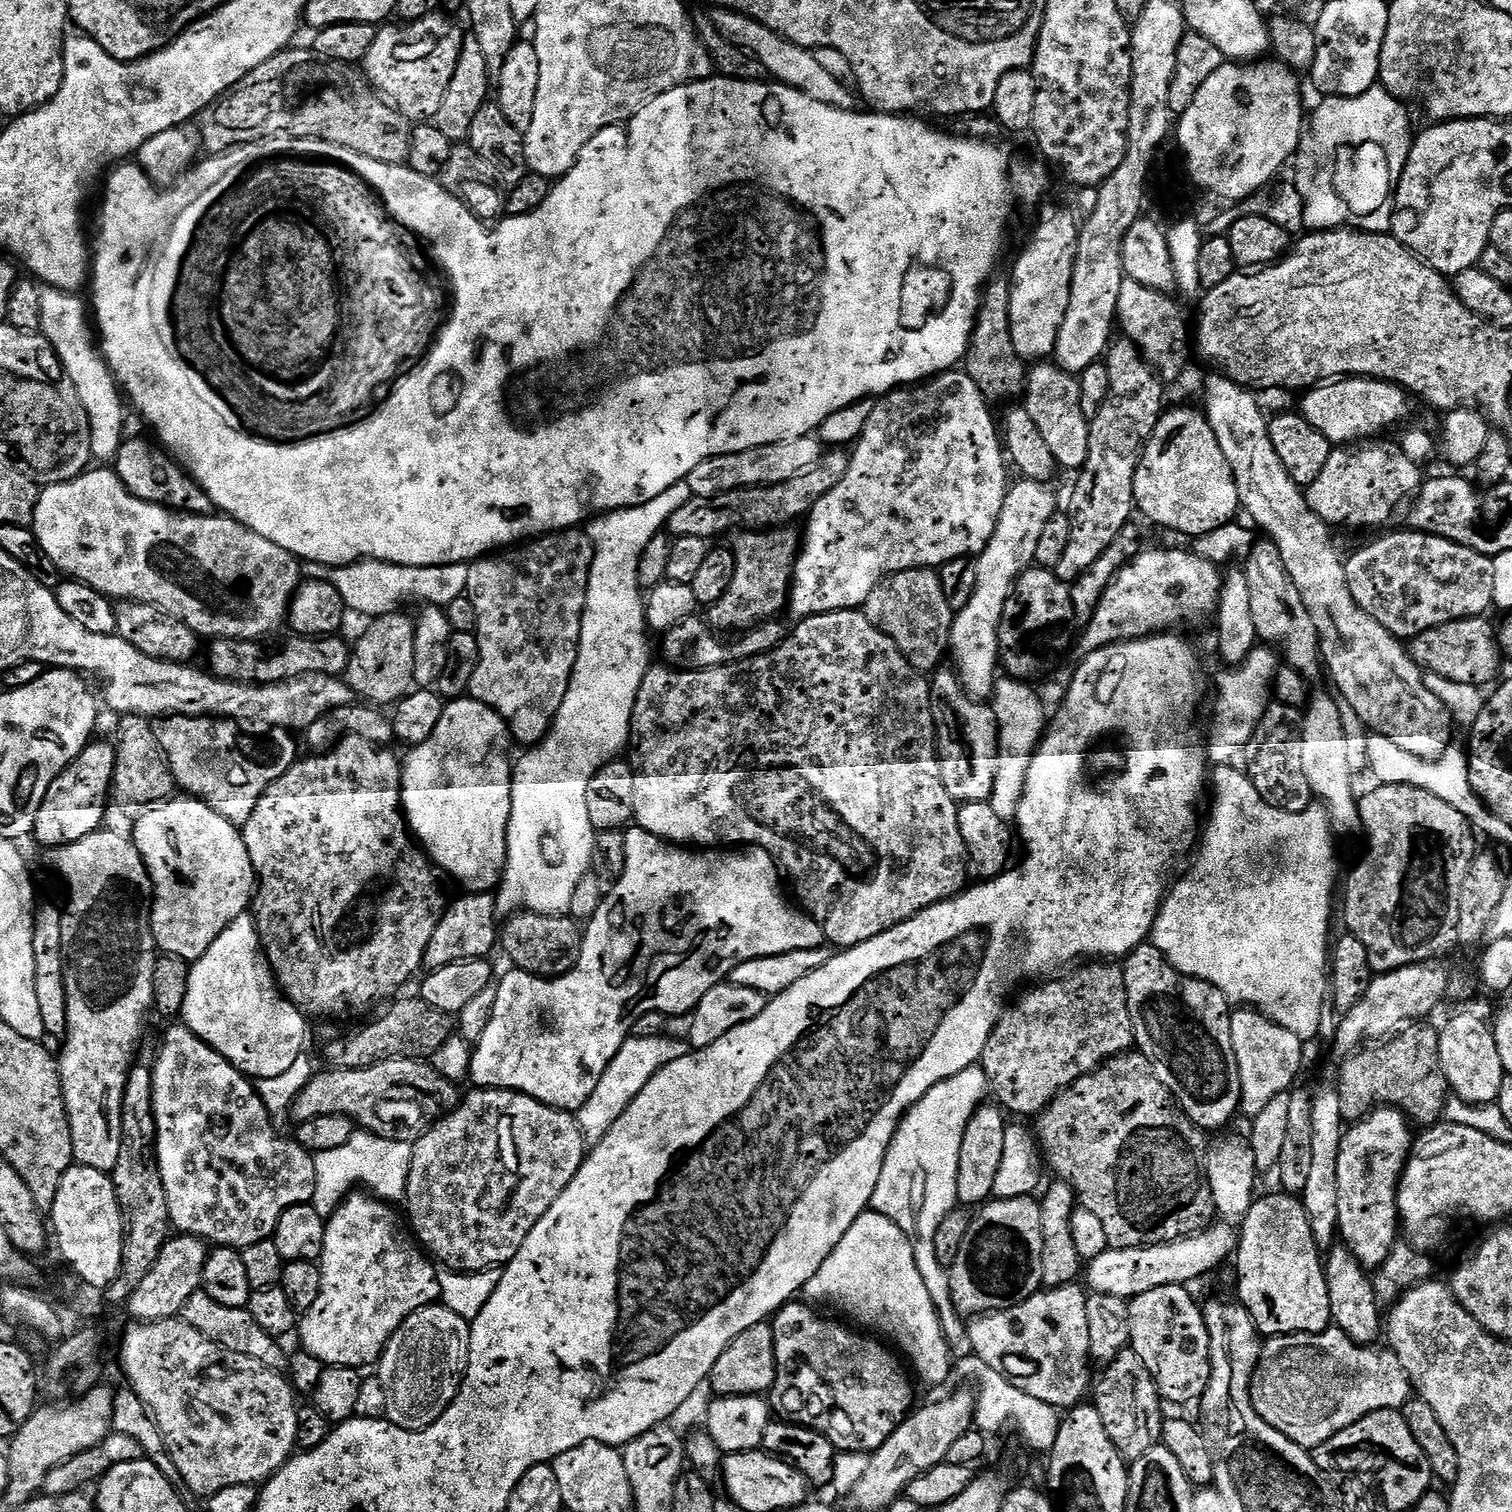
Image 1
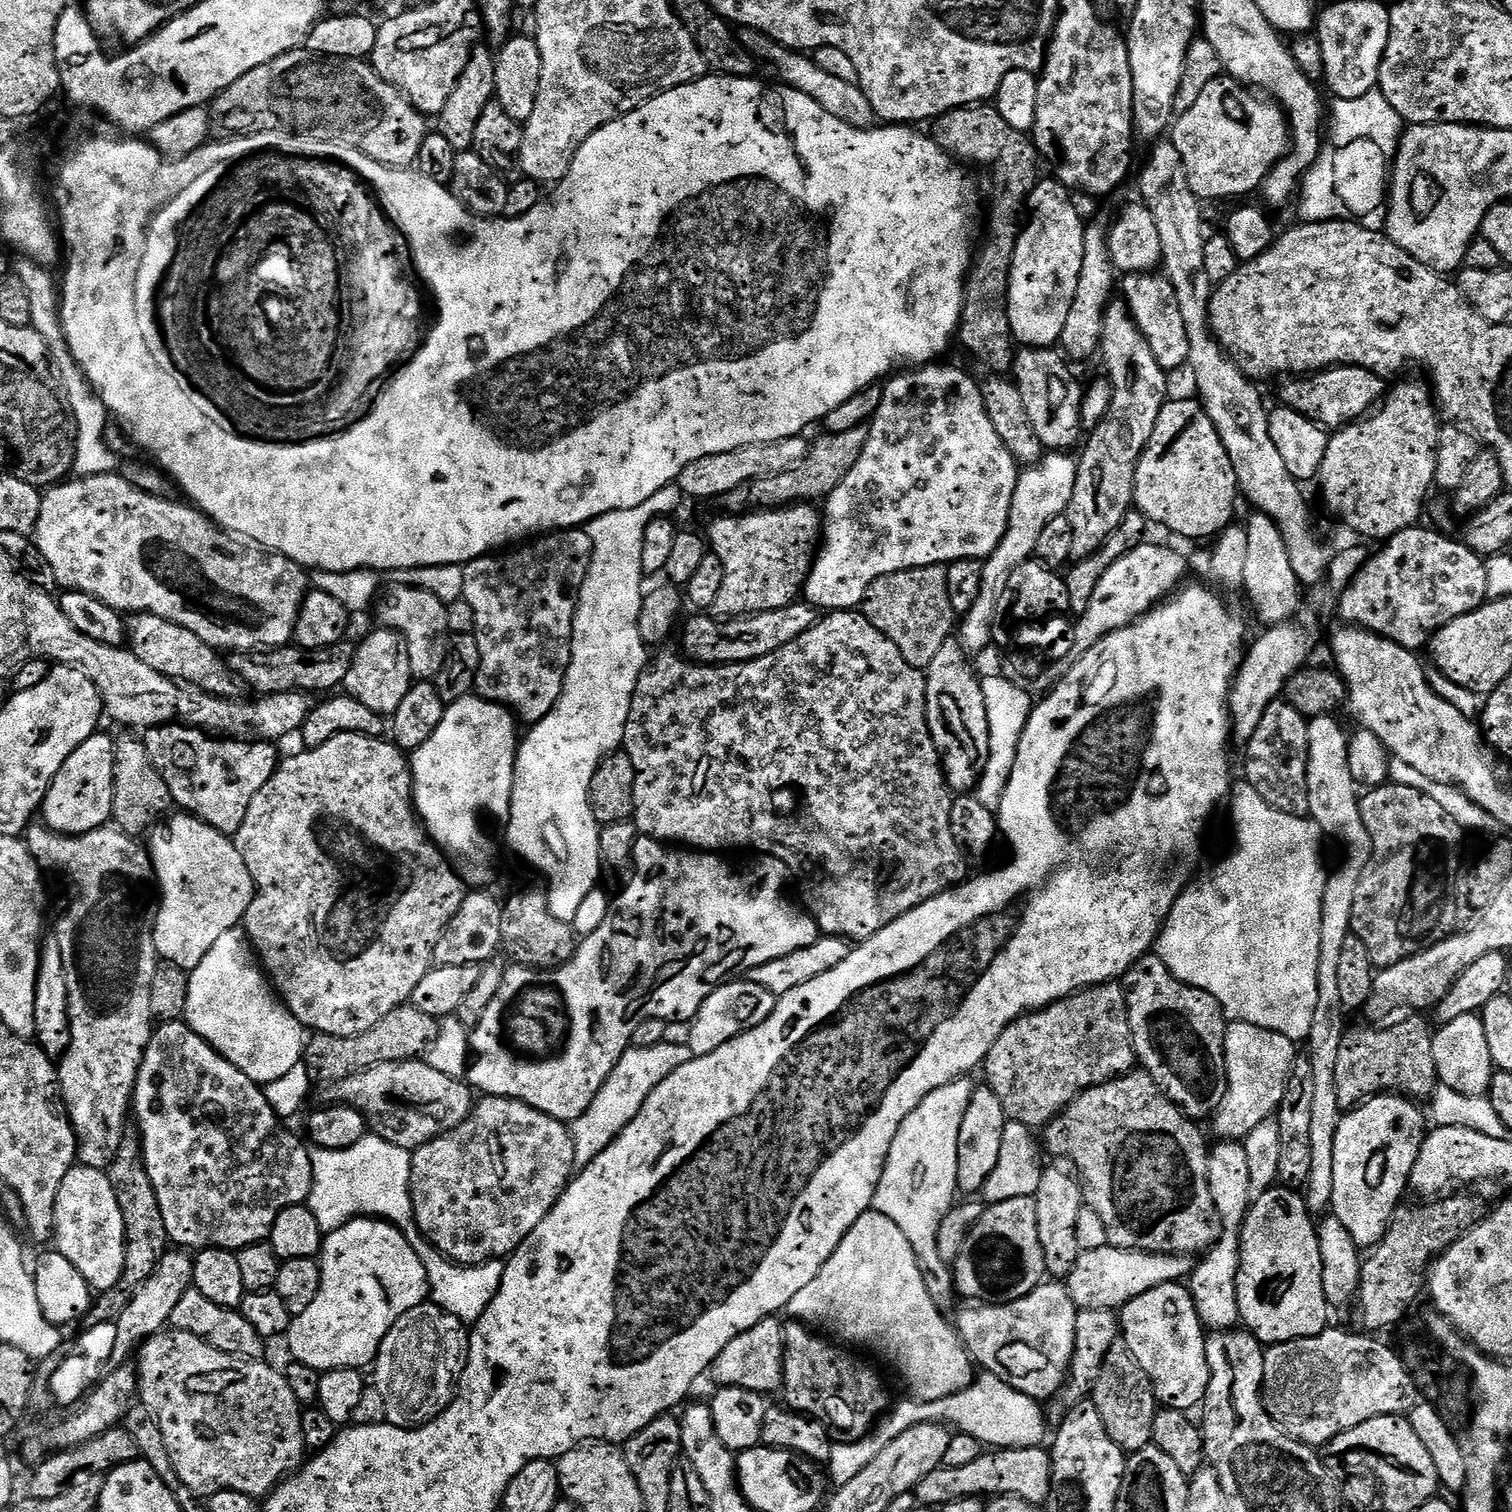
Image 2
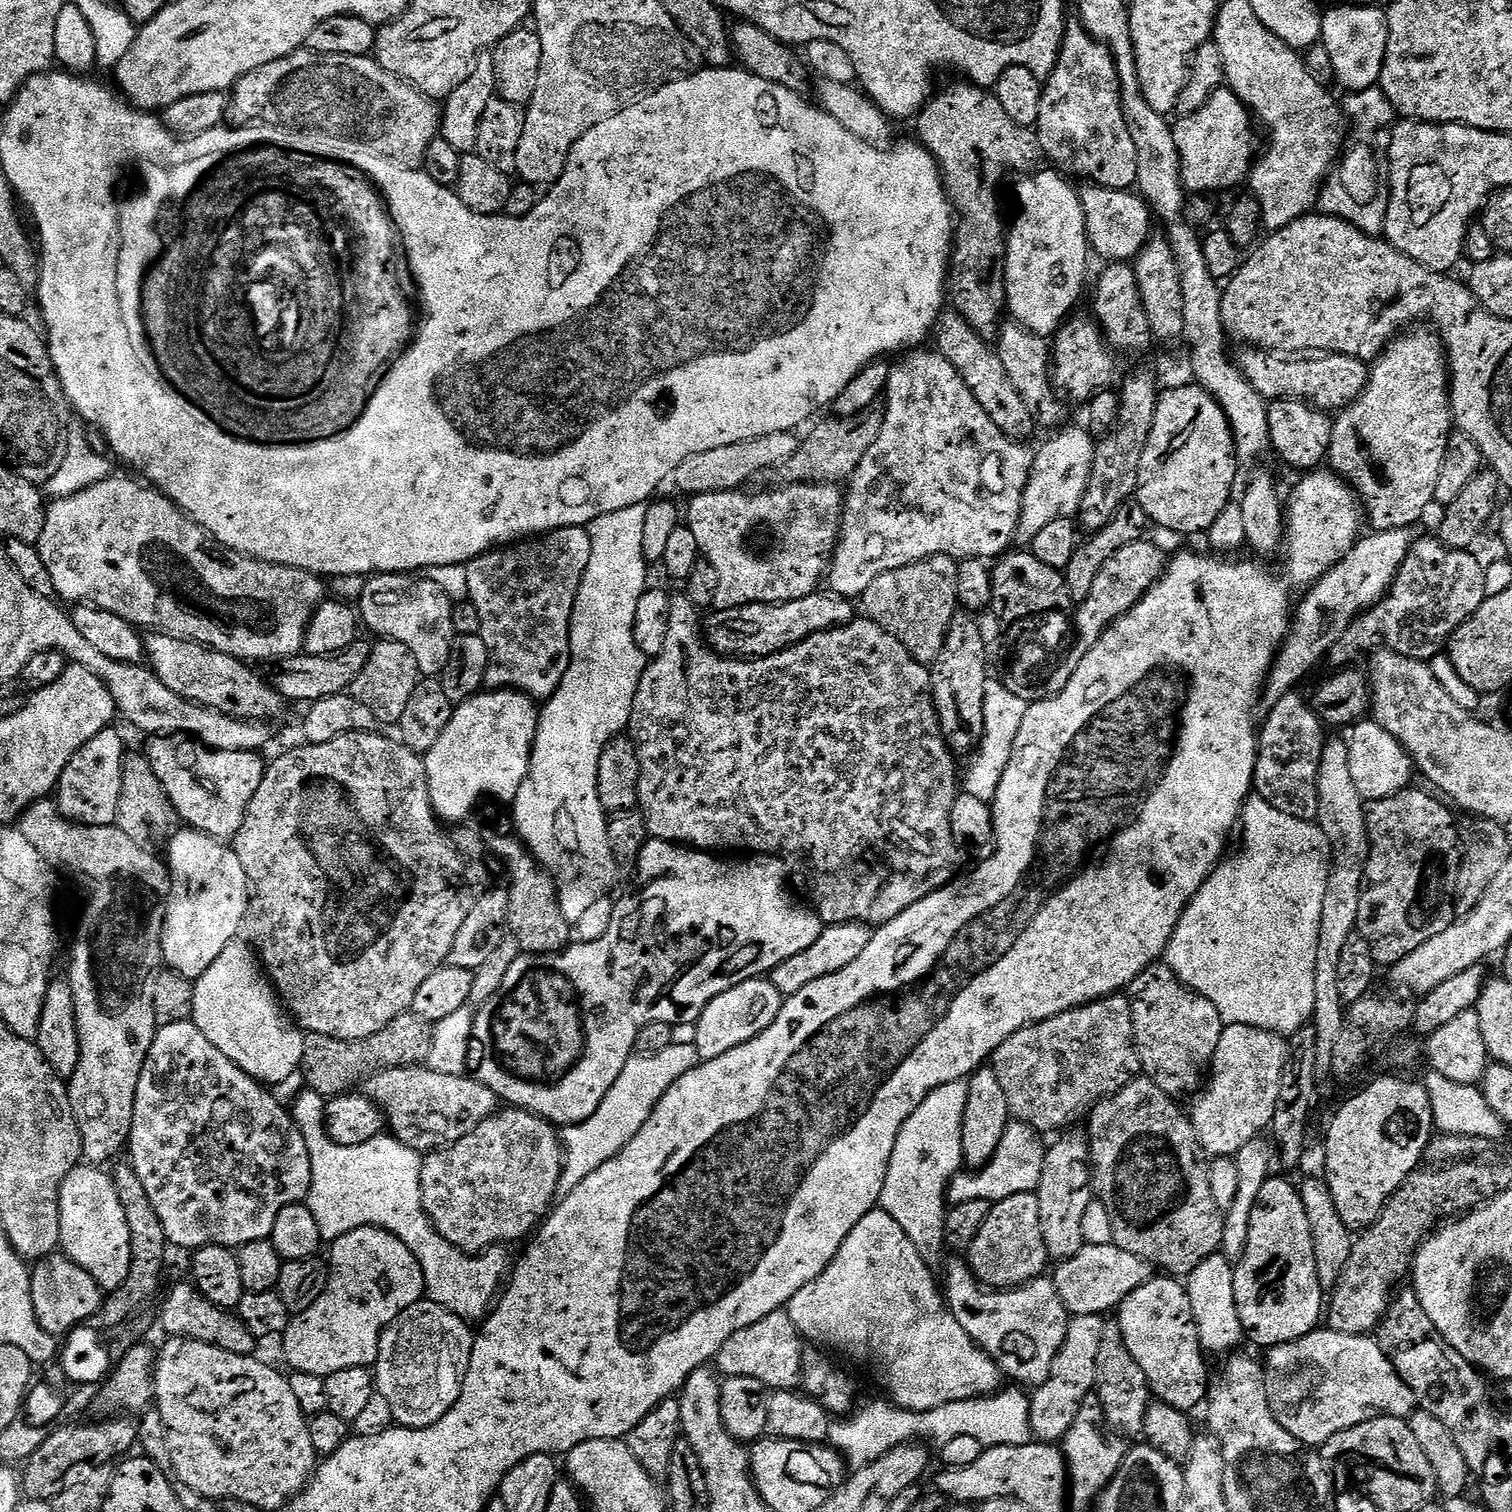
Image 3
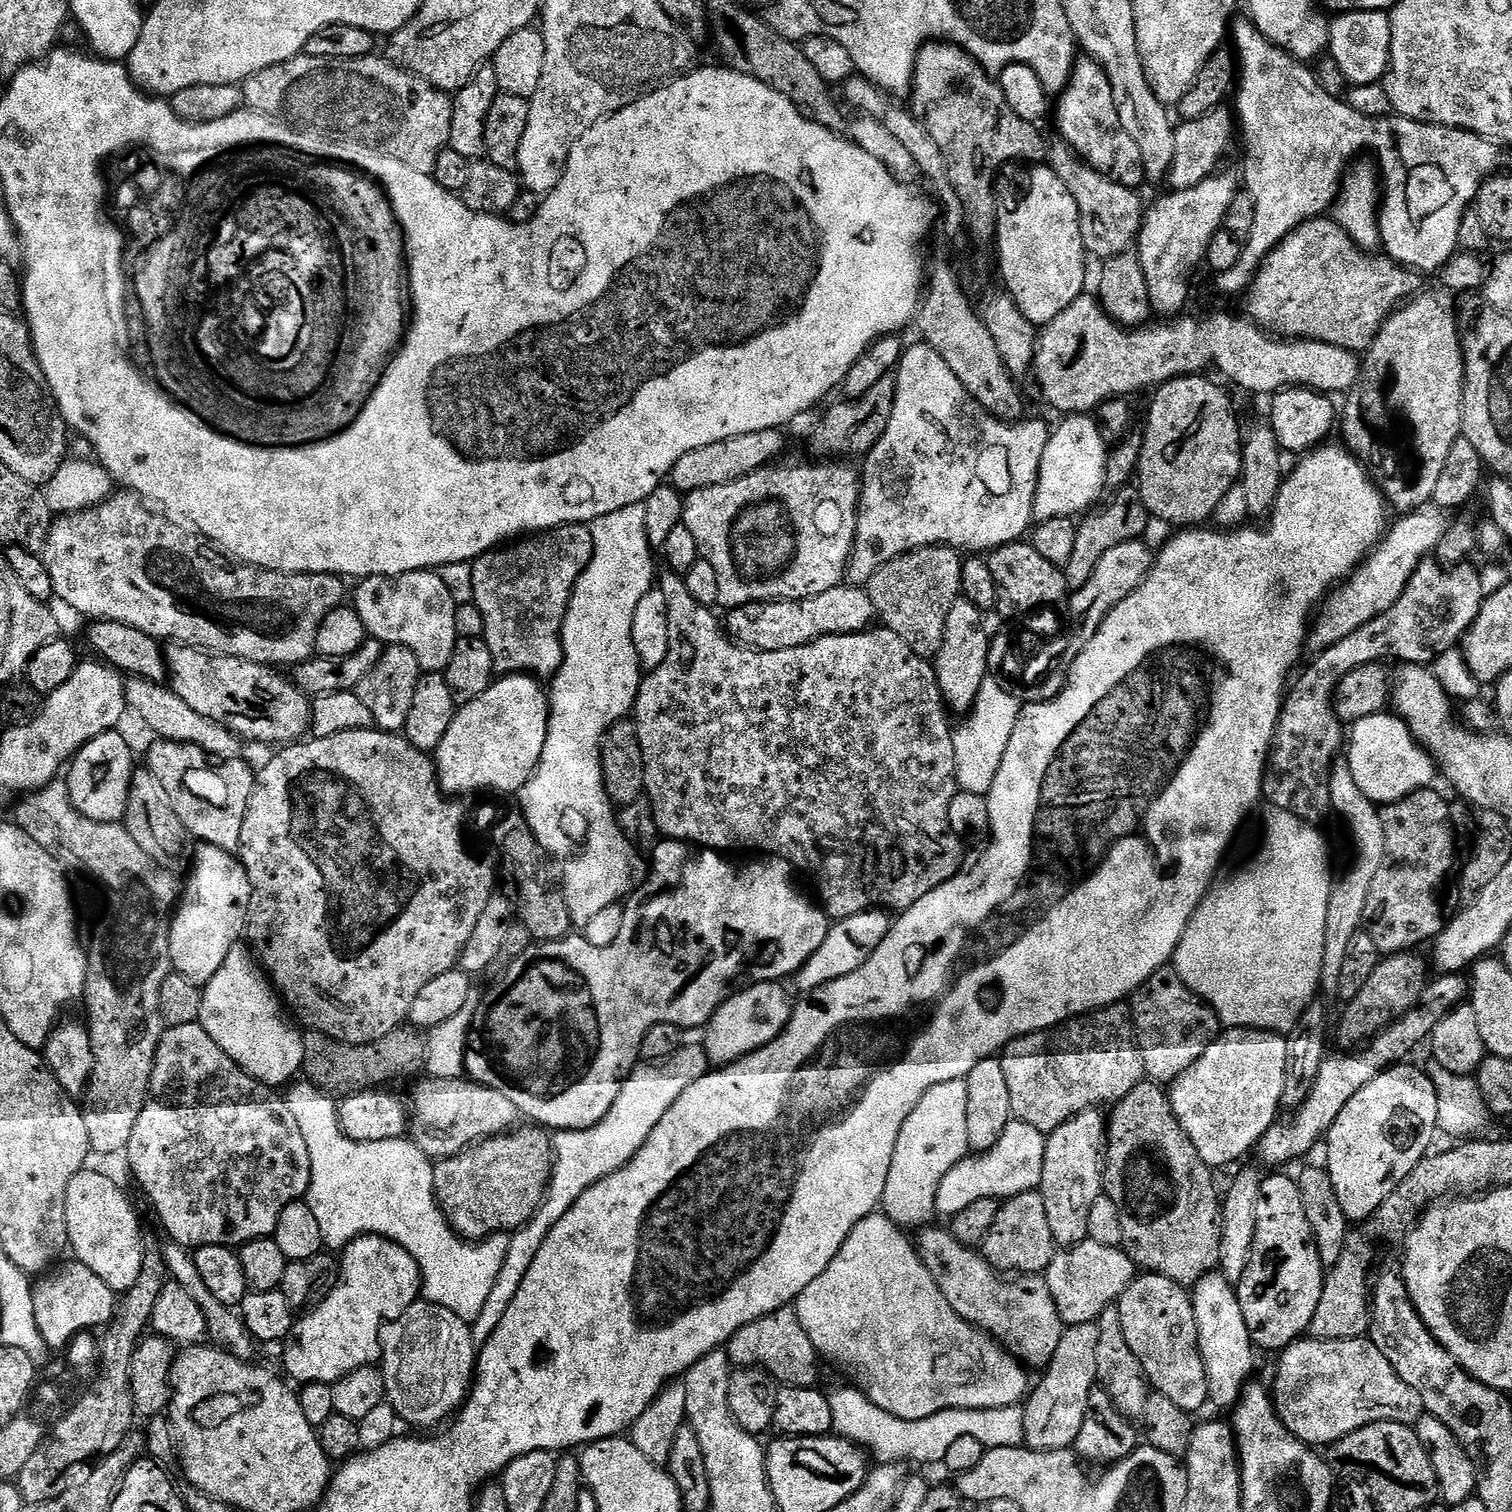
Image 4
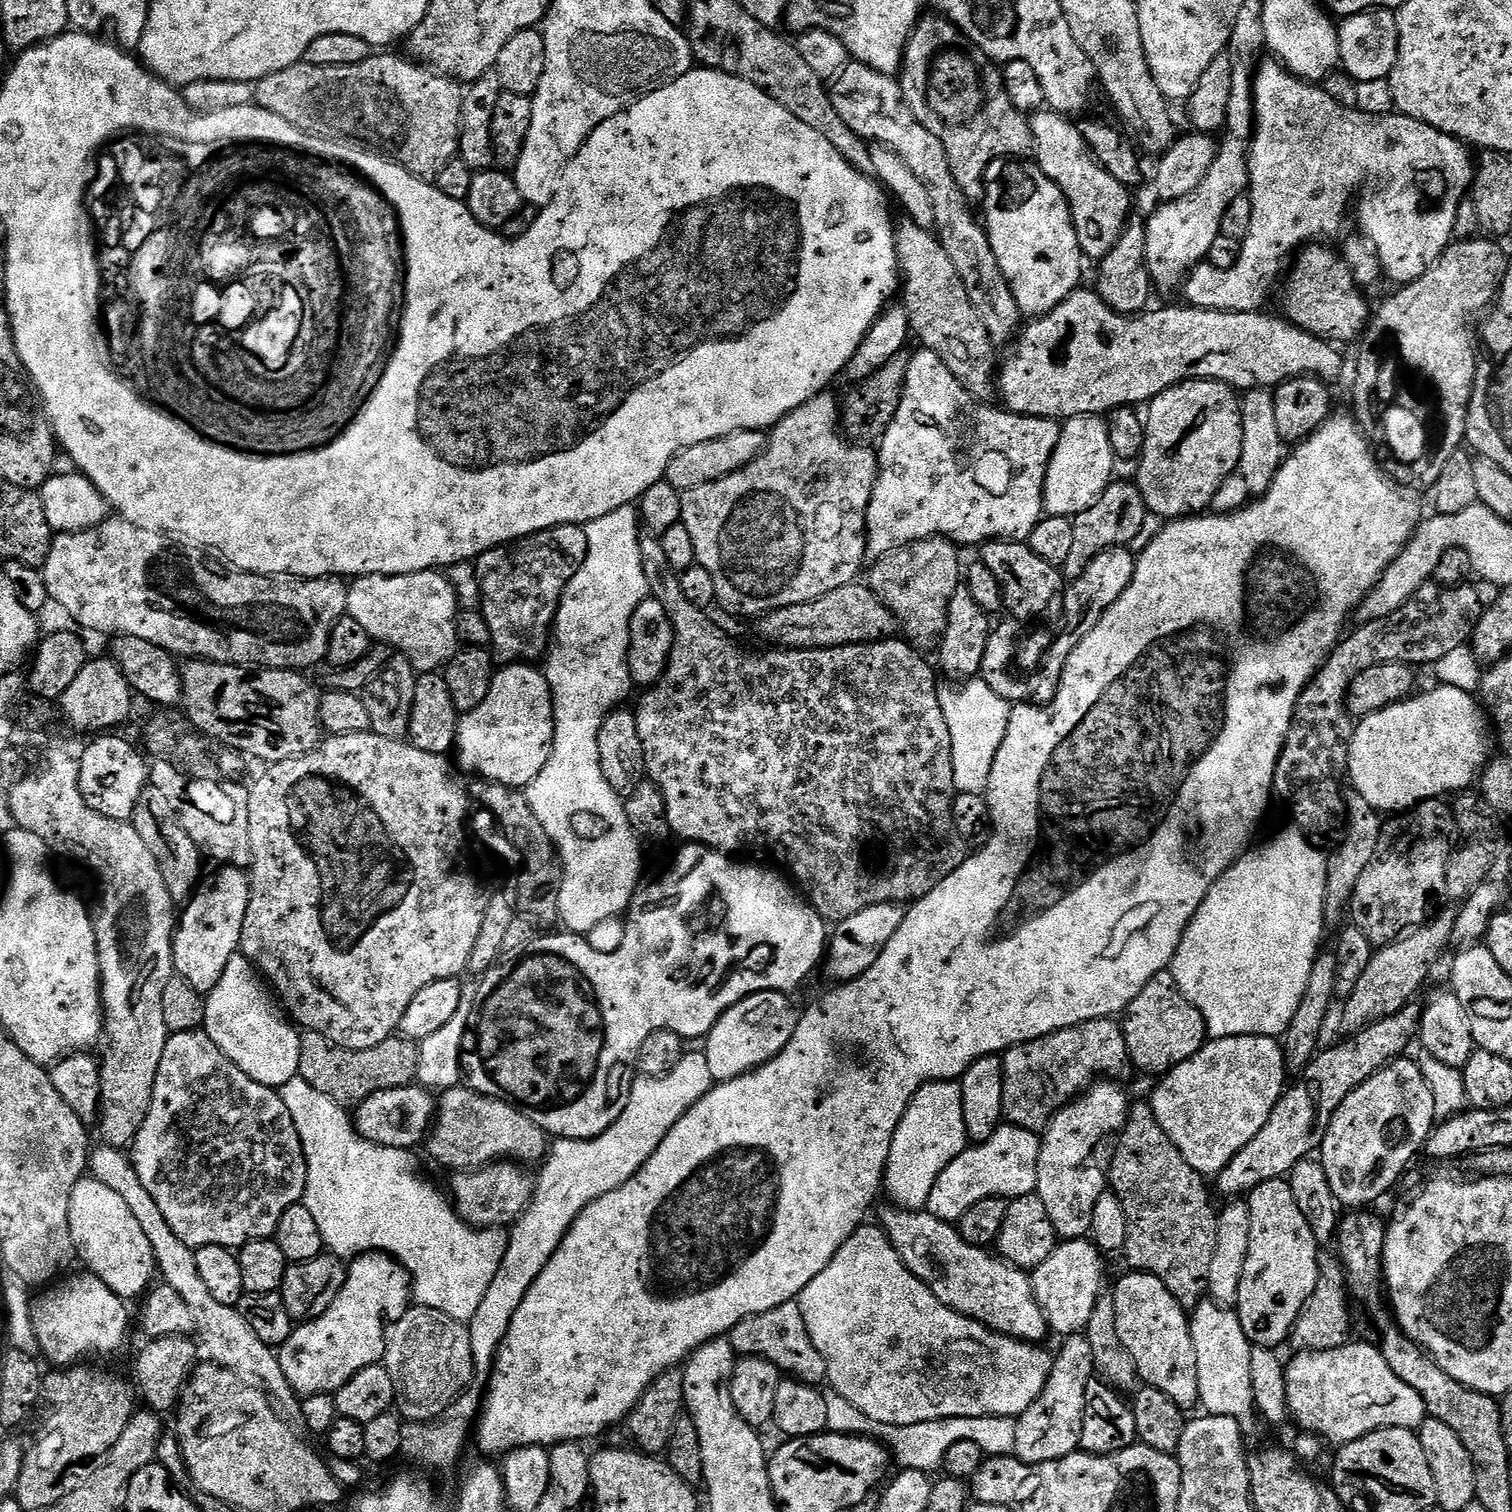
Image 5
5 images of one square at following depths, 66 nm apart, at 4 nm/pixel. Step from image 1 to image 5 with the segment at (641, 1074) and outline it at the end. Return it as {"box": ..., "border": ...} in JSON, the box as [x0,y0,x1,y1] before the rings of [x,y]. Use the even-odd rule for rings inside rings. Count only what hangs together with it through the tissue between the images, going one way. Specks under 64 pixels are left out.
{"box":[400,1050,713,1468],"border":[[[688,1050],[678,1066],[665,1076],[633,1080],[626,1110],[618,1122],[610,1126],[610,1130],[589,1140],[556,1138],[551,1141],[542,1166],[544,1169],[534,1180],[532,1201],[519,1220],[511,1225],[506,1258],[502,1258],[502,1266],[498,1266],[498,1274],[494,1274],[494,1282],[490,1282],[490,1290],[486,1290],[482,1306],[478,1306],[474,1318],[466,1325],[470,1334],[474,1379],[441,1416],[423,1422],[402,1423],[400,1451],[405,1457],[408,1455],[414,1463],[425,1464],[428,1468],[448,1468],[459,1458],[464,1443],[467,1440],[469,1443],[480,1418],[488,1379],[492,1377],[492,1366],[496,1363],[500,1343],[506,1338],[506,1330],[510,1330],[510,1322],[518,1306],[522,1306],[522,1298],[526,1298],[530,1286],[534,1286],[538,1274],[542,1274],[546,1262],[550,1262],[554,1250],[558,1250],[580,1211],[634,1178],[650,1154],[658,1150],[662,1138],[666,1138],[673,1126],[713,1087],[710,1066],[703,1051]]]}

